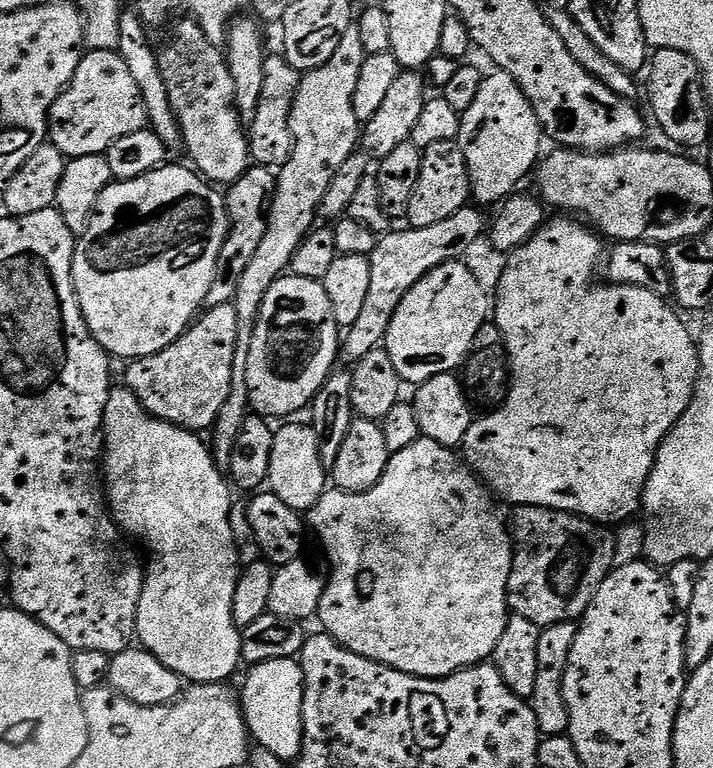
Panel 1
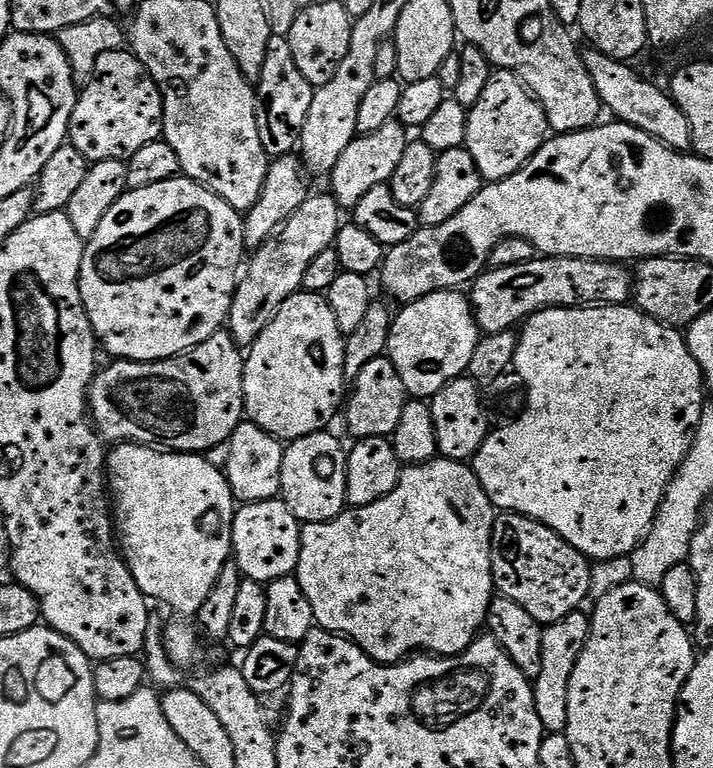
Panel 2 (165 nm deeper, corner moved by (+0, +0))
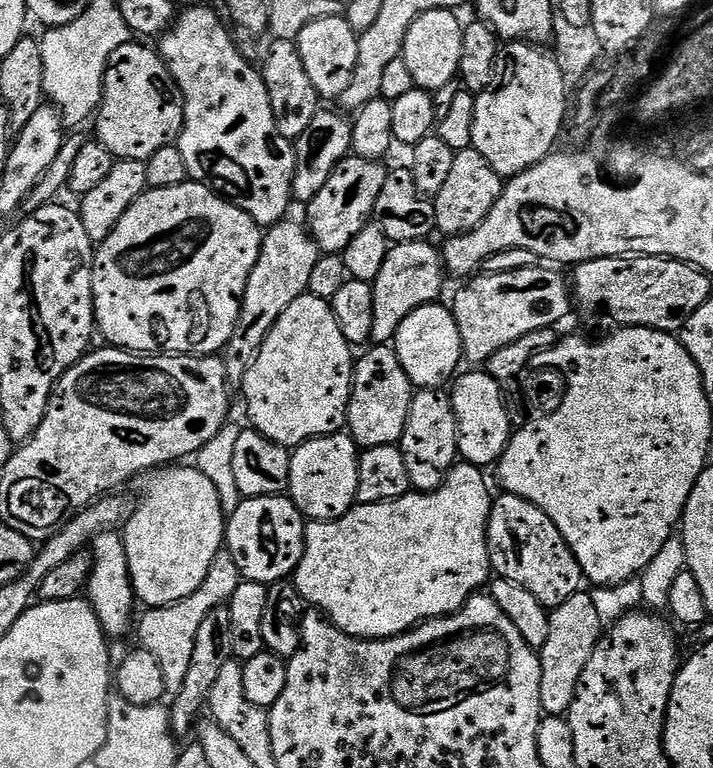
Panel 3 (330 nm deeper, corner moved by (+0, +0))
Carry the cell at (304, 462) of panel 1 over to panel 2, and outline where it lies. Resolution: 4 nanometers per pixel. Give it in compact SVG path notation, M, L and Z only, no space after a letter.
M331 431L314 432L302 438L291 441L284 449L282 458L282 486L280 496L290 511L304 524L317 524L326 522L345 511L348 504L348 491L346 490L346 470L348 469L348 454L345 445L340 445L336 436L331 436Z

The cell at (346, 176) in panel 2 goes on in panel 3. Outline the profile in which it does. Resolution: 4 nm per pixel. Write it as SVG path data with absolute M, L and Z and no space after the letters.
M349 154L333 170L330 178L326 178L326 186L322 186L322 190L318 190L318 194L314 194L314 198L307 201L308 220L306 219L306 227L313 242L320 247L321 253L343 254L346 246L350 246L354 234L358 234L370 223L374 202L378 202L378 194L382 194L382 185L386 183L389 173L389 169L383 168L384 166L379 160L364 160L360 156Z

